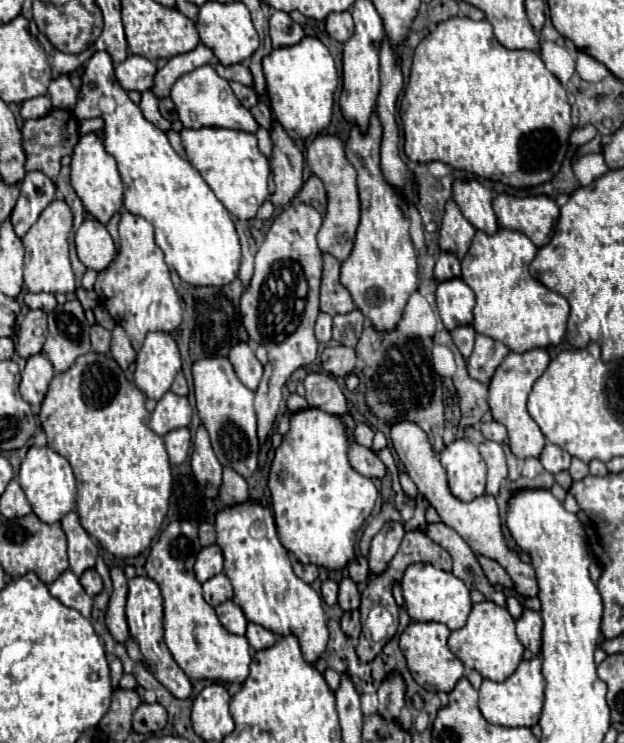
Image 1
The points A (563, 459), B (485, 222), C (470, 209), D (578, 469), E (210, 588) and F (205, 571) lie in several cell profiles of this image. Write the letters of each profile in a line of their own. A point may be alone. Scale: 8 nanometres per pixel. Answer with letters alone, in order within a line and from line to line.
A
B C
D
E
F

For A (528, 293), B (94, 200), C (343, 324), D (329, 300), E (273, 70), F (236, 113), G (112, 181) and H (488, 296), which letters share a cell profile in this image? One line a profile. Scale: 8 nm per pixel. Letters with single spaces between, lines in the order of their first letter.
A H
B G
C
D
E
F

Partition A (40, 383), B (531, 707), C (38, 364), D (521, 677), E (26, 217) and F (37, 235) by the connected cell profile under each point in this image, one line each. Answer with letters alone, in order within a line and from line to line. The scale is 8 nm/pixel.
A C
B D
E
F

